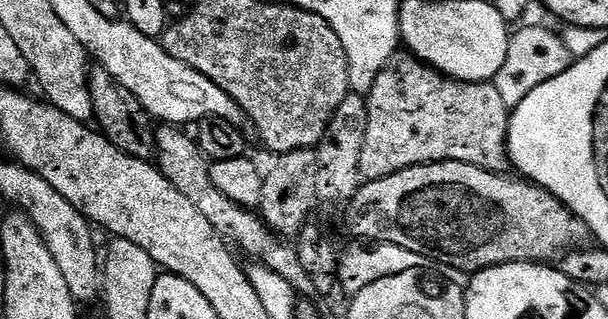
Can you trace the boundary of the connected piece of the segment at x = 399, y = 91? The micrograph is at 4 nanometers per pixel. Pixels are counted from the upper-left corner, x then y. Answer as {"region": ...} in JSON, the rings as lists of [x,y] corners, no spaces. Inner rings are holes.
{"region":[[[400,55],[374,79],[374,87],[366,95],[368,102],[368,122],[366,123],[366,143],[362,143],[362,163],[360,164],[360,175],[364,181],[382,179],[386,175],[394,175],[406,167],[415,165],[429,165],[435,161],[457,161],[458,163],[470,163],[474,167],[482,167],[491,173],[504,173],[510,165],[510,158],[506,152],[506,138],[508,136],[508,119],[510,108],[502,101],[498,93],[498,87],[486,81],[456,81],[452,77],[446,77],[443,73],[425,65],[411,55]]]}

